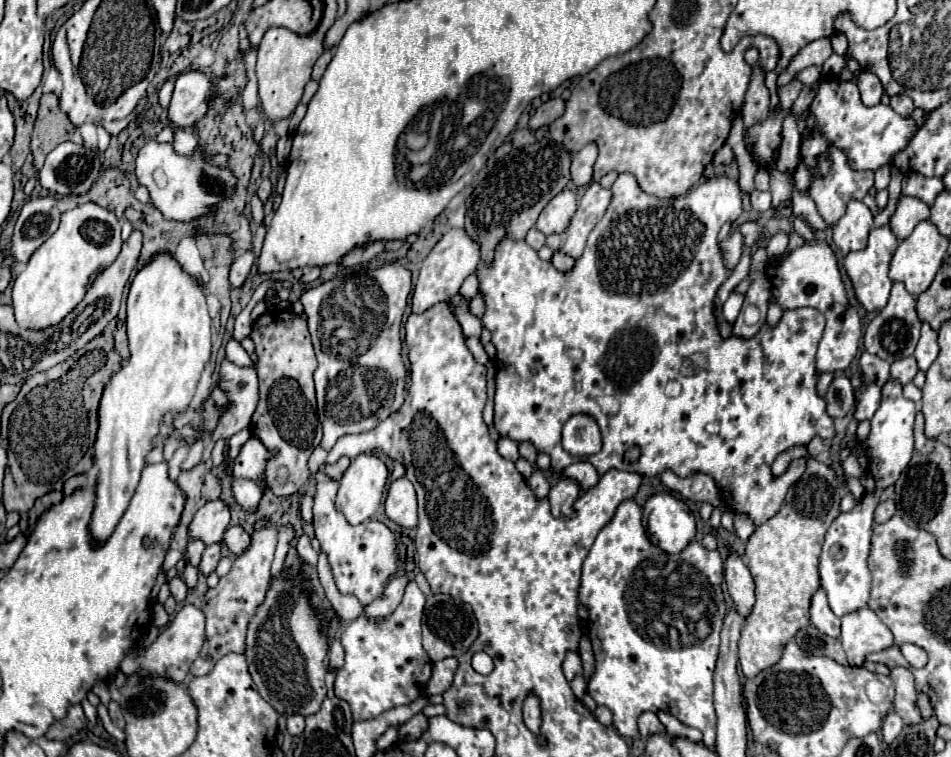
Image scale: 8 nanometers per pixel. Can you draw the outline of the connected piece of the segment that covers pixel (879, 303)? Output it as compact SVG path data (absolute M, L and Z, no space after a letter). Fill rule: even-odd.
M874 227L870 231L868 247L862 251L852 251L844 257L842 265L846 269L846 275L850 277L850 281L854 285L858 303L866 311L880 311L888 303L888 295L890 295L890 287L892 287L892 281L888 279L888 265L890 265L890 259L894 255L896 247L898 247L898 241L896 241L894 233L890 231L890 227Z

